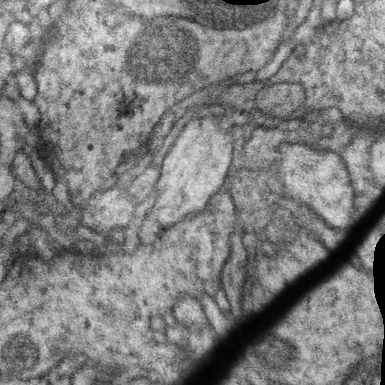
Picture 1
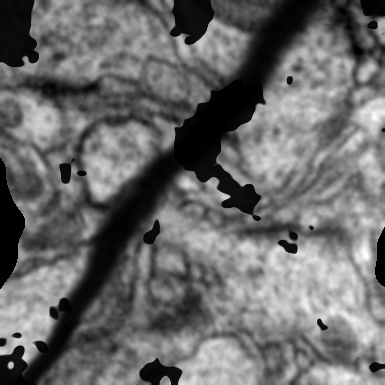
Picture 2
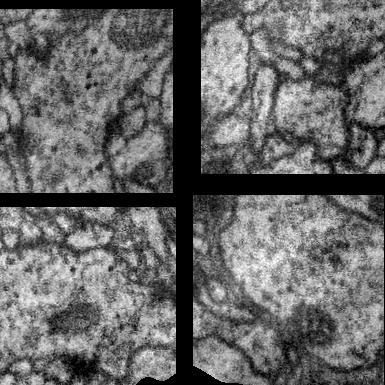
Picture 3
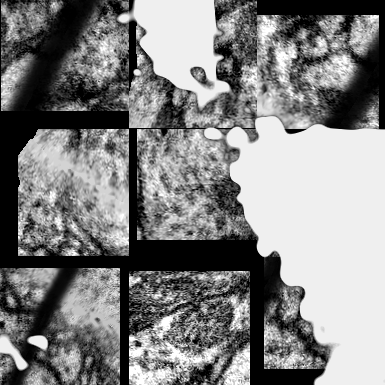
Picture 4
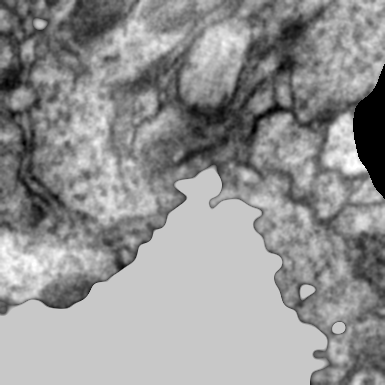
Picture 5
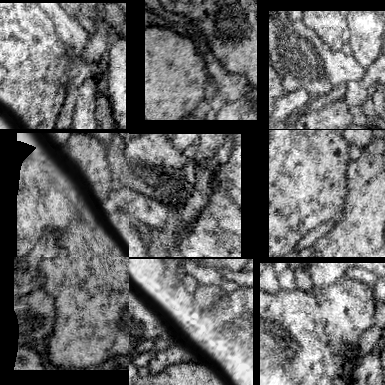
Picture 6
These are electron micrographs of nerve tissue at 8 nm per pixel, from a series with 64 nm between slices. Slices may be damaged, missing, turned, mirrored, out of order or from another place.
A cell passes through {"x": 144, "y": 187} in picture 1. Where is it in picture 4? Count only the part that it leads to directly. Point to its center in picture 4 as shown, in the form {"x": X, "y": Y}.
{"x": 319, "y": 47}

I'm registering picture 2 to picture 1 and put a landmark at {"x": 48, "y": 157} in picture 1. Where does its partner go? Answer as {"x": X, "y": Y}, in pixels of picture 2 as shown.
{"x": 326, "y": 135}

